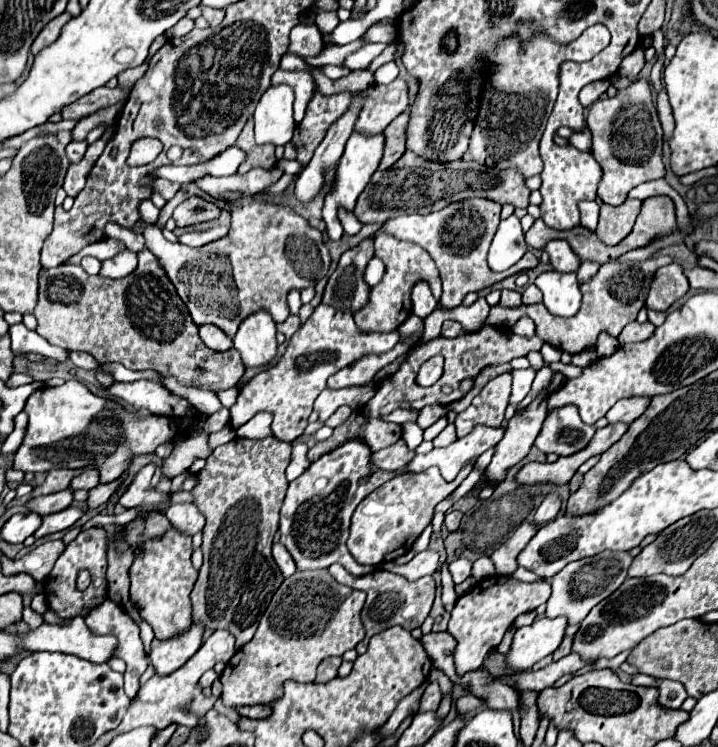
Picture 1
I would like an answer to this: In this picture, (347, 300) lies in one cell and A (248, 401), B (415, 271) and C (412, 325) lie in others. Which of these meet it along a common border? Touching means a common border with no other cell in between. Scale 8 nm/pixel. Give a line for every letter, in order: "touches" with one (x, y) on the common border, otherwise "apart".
A: touches (336, 307)
B: touches (365, 300)
C: apart

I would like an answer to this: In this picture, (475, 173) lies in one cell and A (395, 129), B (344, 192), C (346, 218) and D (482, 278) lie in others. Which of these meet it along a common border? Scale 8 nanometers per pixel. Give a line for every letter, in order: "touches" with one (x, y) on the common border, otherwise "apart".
A: touches (395, 162)
B: touches (362, 190)
C: touches (356, 217)
D: touches (444, 206)

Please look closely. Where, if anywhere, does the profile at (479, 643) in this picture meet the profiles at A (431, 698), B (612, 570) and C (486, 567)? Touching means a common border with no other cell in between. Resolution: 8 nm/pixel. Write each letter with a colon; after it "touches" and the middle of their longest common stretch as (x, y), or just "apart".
A: apart
B: touches (551, 591)
C: touches (486, 577)

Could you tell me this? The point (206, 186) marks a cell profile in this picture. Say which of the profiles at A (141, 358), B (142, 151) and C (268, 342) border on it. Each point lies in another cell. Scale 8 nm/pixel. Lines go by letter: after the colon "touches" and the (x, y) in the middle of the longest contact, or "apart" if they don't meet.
A: touches (165, 275)
B: apart
C: touches (254, 311)

